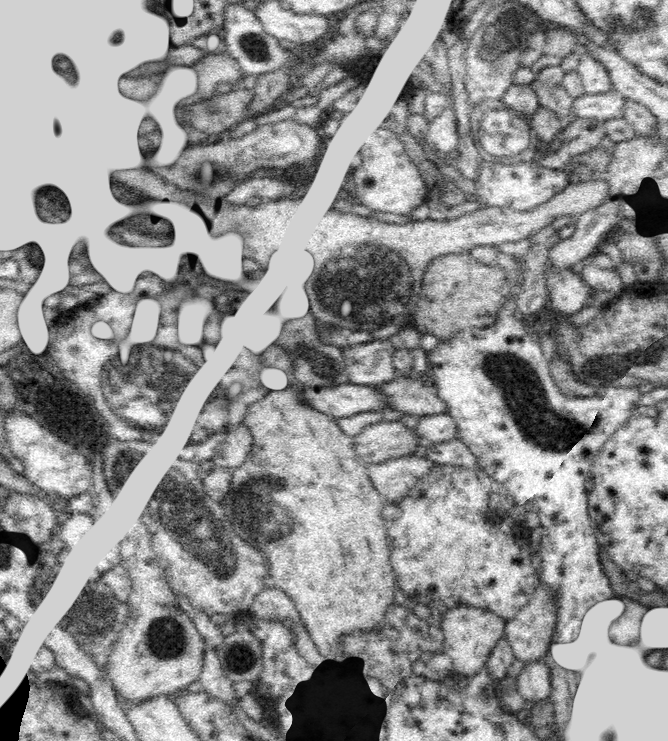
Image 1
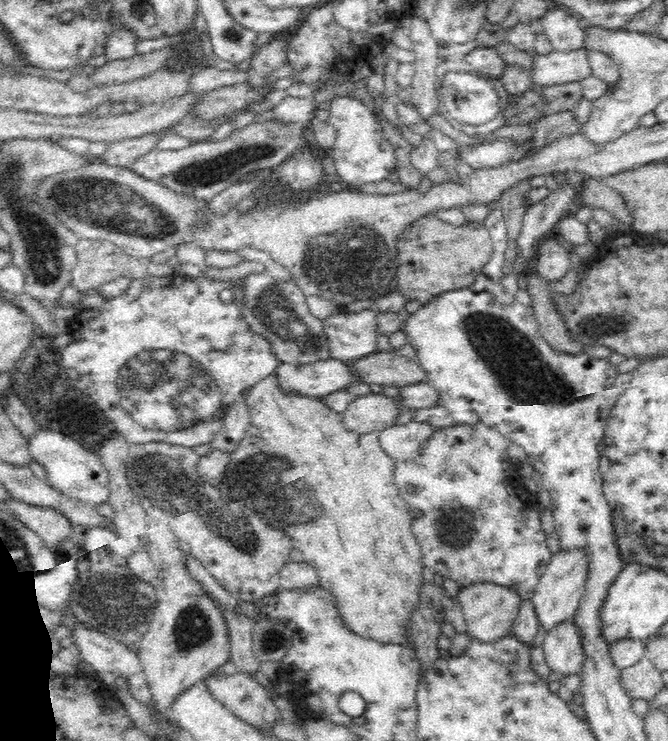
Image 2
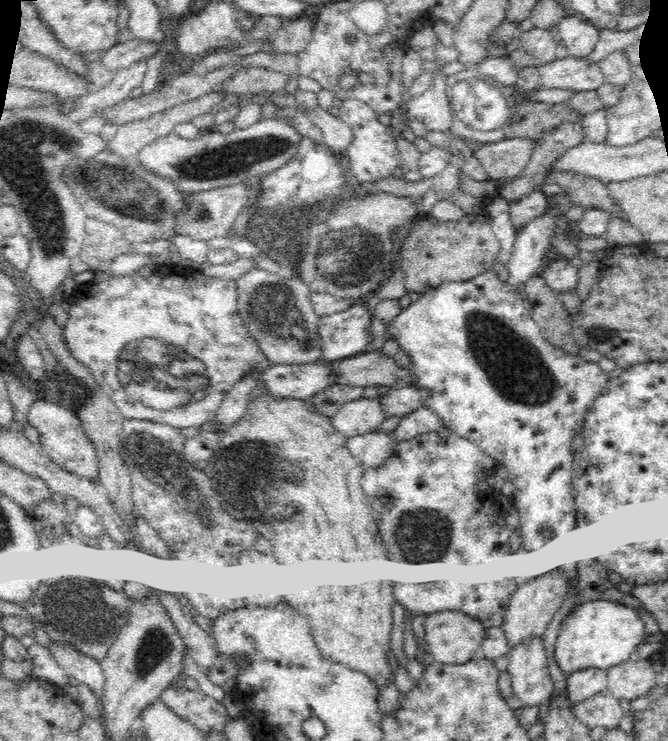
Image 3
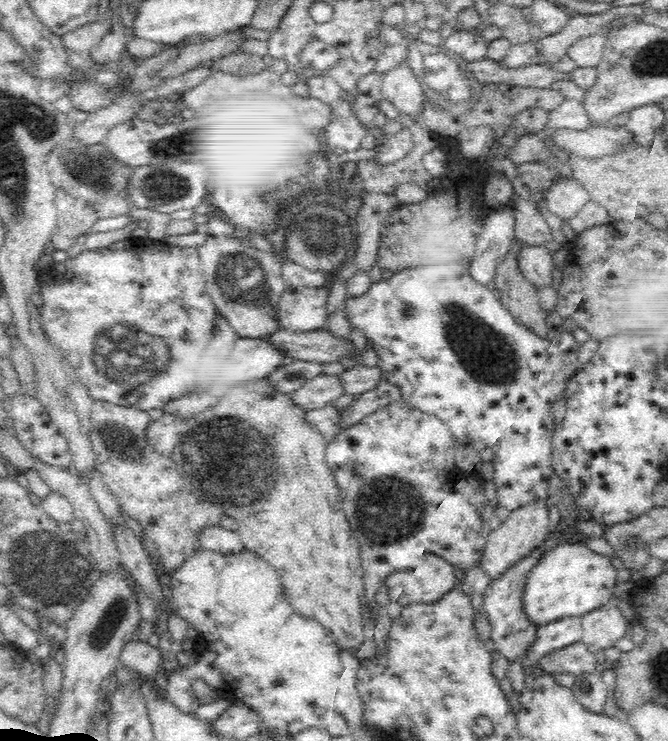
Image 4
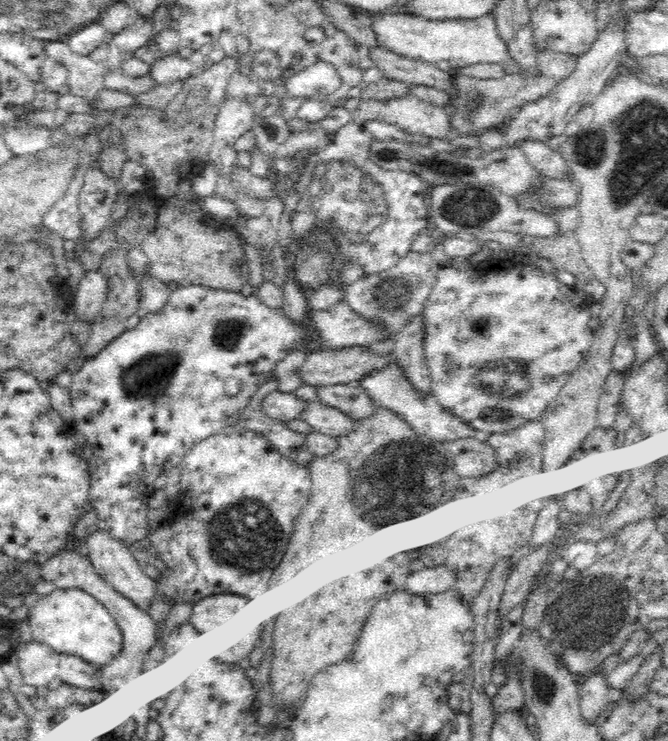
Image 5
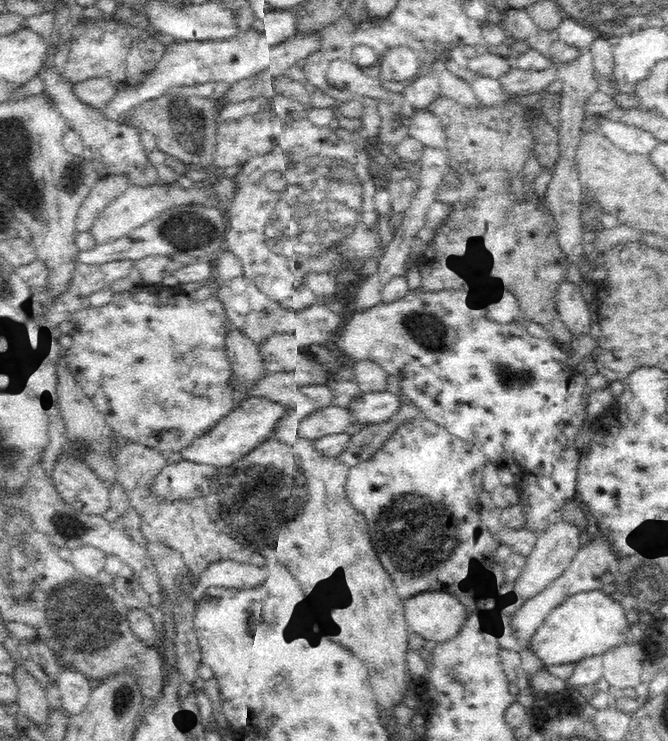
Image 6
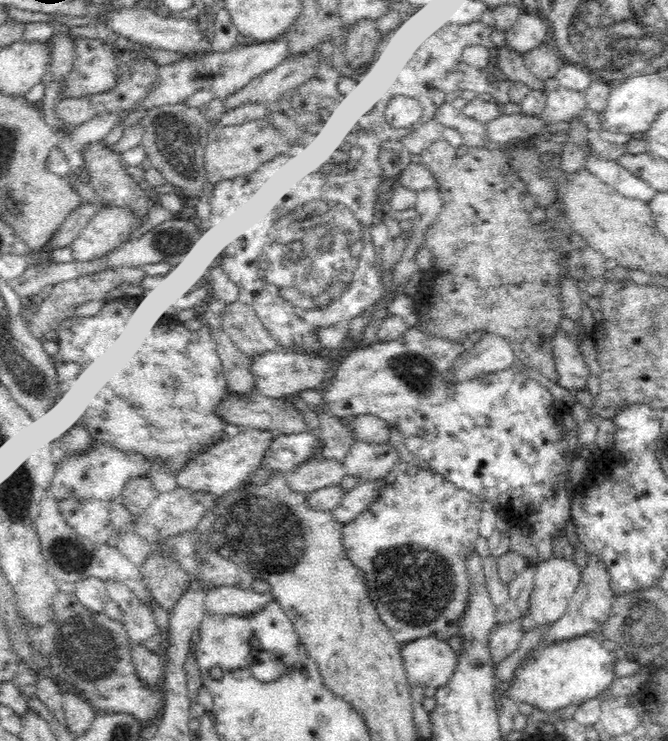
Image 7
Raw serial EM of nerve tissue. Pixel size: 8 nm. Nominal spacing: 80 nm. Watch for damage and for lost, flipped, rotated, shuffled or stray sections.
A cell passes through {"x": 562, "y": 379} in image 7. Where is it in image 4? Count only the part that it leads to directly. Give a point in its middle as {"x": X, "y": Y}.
{"x": 536, "y": 263}

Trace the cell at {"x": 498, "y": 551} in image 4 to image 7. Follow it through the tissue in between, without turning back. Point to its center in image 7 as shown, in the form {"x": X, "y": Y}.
{"x": 555, "y": 582}

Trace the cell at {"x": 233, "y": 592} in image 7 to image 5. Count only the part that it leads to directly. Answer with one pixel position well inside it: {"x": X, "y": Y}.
{"x": 428, "y": 581}

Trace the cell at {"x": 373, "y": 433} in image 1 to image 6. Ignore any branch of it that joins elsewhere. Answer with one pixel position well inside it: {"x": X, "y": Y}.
{"x": 330, "y": 421}

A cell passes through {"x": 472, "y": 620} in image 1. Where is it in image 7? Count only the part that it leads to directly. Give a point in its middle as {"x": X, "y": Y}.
{"x": 428, "y": 662}

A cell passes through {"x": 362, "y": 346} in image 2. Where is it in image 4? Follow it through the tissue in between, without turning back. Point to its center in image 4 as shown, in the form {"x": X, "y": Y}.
{"x": 299, "y": 308}

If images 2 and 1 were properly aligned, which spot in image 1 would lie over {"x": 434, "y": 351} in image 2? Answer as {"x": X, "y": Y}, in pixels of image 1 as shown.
{"x": 446, "y": 384}

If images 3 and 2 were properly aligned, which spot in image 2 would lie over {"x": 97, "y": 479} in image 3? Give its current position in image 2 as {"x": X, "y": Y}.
{"x": 107, "y": 506}

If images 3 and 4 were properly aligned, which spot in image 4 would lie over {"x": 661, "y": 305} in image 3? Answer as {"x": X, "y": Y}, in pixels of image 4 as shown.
{"x": 641, "y": 270}

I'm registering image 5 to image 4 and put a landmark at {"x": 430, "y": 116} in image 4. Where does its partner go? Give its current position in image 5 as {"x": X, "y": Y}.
{"x": 202, "y": 139}

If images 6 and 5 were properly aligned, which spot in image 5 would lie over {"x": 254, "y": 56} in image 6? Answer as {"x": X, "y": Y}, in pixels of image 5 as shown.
{"x": 409, "y": 38}

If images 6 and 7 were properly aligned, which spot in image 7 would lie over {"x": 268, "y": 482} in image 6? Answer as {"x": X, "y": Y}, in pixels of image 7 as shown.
{"x": 270, "y": 510}

